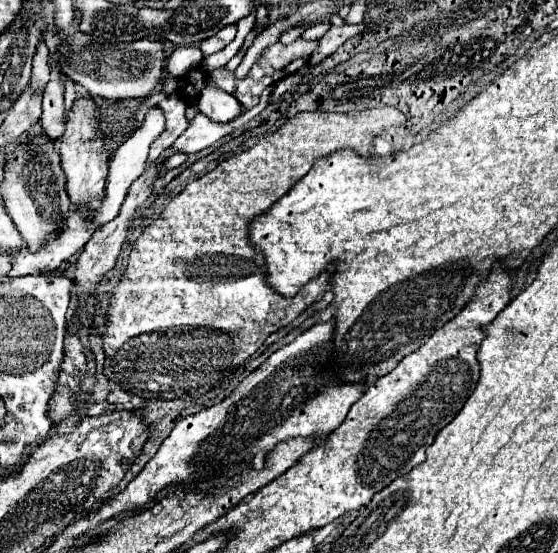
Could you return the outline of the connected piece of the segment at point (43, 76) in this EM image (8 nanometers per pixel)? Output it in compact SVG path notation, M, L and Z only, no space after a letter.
M40 41L34 53L34 63L32 63L32 76L30 85L34 93L43 93L46 83L50 81L50 61L48 61L48 45L46 41Z

